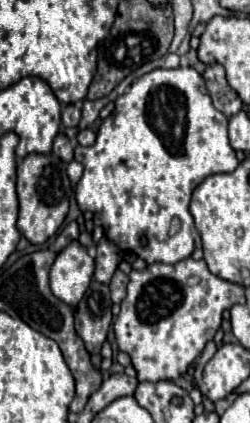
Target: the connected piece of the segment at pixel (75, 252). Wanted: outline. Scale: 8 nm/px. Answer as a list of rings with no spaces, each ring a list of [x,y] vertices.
[[[69,242],[55,258],[49,278],[51,278],[51,292],[67,302],[69,306],[77,306],[83,298],[85,290],[89,288],[93,276],[95,262],[87,254],[87,250],[77,242]]]

